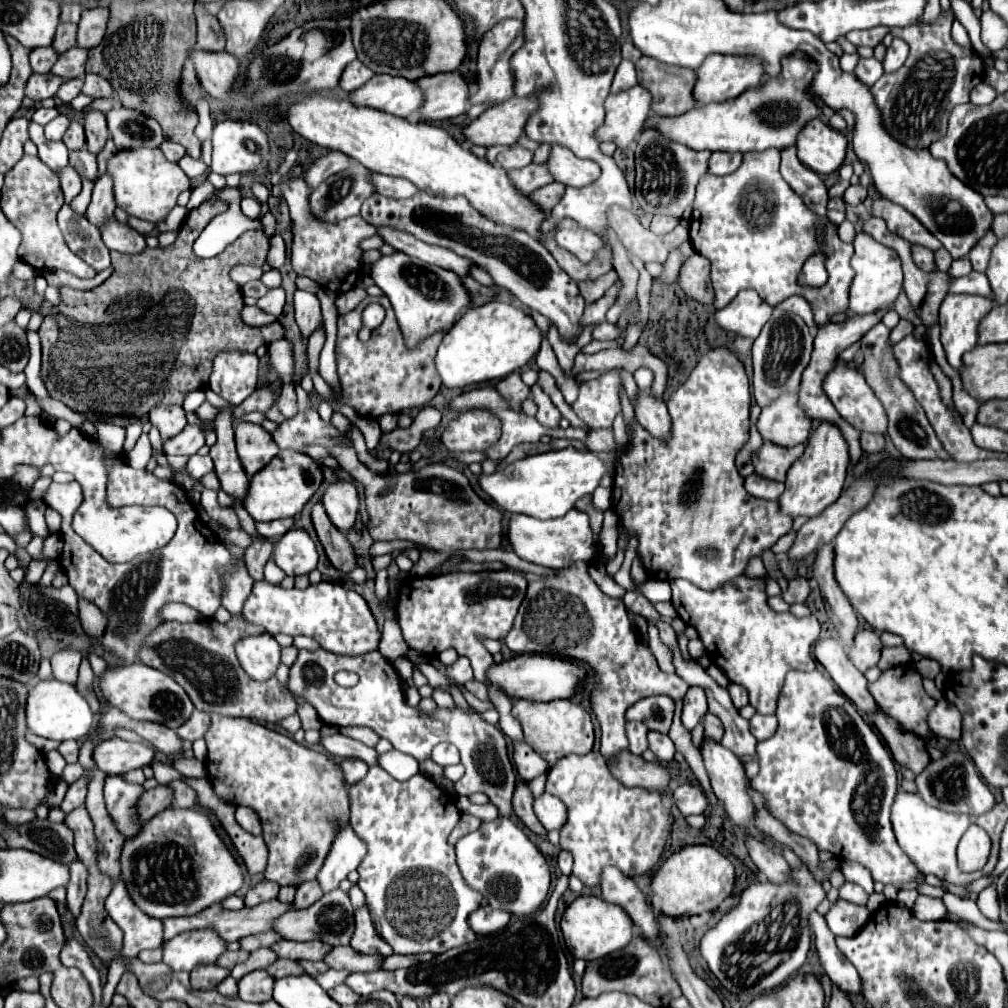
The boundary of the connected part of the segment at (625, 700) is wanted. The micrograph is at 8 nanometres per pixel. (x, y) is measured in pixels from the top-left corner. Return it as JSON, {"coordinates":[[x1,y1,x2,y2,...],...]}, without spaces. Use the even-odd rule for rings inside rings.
{"coordinates":[[575,563,563,571,555,571,555,575,543,575,541,579,545,585,541,585,541,581,531,581,505,643,513,653,533,653,539,645,543,649,535,653,583,661,595,671,589,701,603,733,601,755,611,759,627,749,627,707,647,695,683,699,689,685,679,679,679,675,667,675,659,669,653,651,637,637,623,601,605,595,587,569,589,563]]}

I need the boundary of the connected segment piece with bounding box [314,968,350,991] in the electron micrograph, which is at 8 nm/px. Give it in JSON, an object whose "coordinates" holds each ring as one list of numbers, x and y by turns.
{"coordinates":[[330,968,328,971,314,976,314,979,326,991,343,983,349,972,340,972]]}

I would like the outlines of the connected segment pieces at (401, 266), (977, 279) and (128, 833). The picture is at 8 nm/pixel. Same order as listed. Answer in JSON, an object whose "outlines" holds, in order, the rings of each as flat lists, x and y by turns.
{"outlines":[[[383,255,377,263,373,263,369,275,389,297,407,347,417,347,423,339,449,331,471,305,471,297,467,295,467,287,463,287,459,275,449,269,427,265,419,259,411,259,409,255]],[[971,271,965,277,953,279,949,293,975,293,975,295,991,297,991,285,989,285,989,279,985,273]],[[113,775,113,777,105,779,105,803,107,803,107,811,111,813,113,821,119,827,119,831,127,839,137,835,139,829,141,829,141,825,135,819,135,809,133,809,133,805,141,797,141,793,143,793,141,785,127,783,119,775]]]}

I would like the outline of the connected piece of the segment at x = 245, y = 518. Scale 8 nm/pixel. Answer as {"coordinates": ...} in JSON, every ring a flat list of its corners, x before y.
{"coordinates":[[234,501,233,508,235,509,239,520,241,521,241,528,246,531,252,537,258,539,265,539,263,536,258,534,255,527,255,521,251,518,251,516,245,511,245,508,238,501]]}

